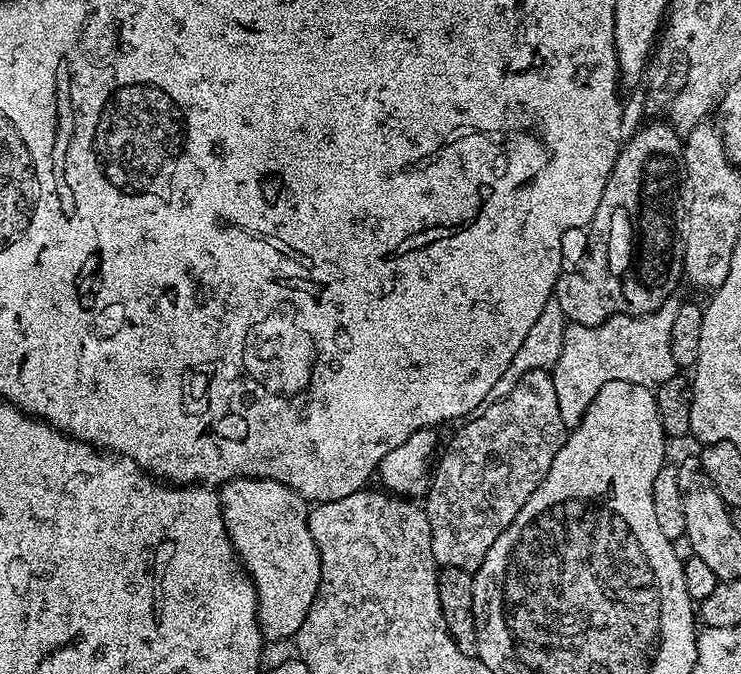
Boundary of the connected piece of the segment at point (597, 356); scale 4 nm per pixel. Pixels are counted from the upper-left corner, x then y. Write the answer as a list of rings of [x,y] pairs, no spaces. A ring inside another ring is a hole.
[[[672,295],[656,311],[646,315],[612,315],[598,326],[567,325],[563,348],[552,367],[552,381],[565,427],[580,424],[598,390],[612,381],[632,382],[655,389],[678,374],[669,350],[669,338],[681,299]]]

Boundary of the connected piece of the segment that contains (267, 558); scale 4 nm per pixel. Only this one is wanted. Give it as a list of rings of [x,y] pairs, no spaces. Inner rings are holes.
[[[249,476],[227,480],[218,495],[236,559],[256,587],[256,619],[260,621],[260,633],[265,641],[284,641],[288,632],[296,630],[297,624],[303,620],[312,592],[316,592],[320,585],[320,555],[308,529],[309,501],[290,490],[290,486],[282,486],[282,482],[255,480]]]

